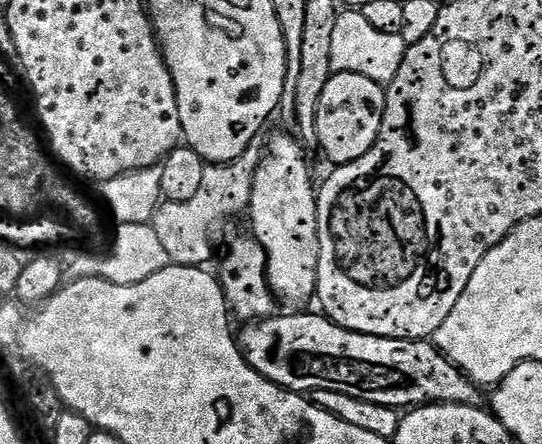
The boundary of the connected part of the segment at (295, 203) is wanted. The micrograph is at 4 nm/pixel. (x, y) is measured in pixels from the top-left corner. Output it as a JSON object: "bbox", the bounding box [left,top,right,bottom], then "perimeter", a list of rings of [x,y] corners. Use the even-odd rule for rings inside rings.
{"bbox":[247,131,319,311],"perimeter":[[[277,131],[270,139],[270,145],[266,148],[266,153],[259,163],[258,170],[255,171],[254,189],[251,191],[251,199],[247,210],[247,218],[253,224],[251,229],[251,236],[265,248],[265,274],[269,280],[269,290],[273,292],[274,297],[286,310],[301,311],[306,308],[308,301],[312,302],[317,296],[317,268],[319,267],[319,223],[317,222],[317,195],[318,190],[315,188],[315,181],[313,185],[313,173],[309,170],[309,161],[305,158],[307,152],[306,146],[302,144],[296,136],[293,137],[289,133],[282,133]]]}

